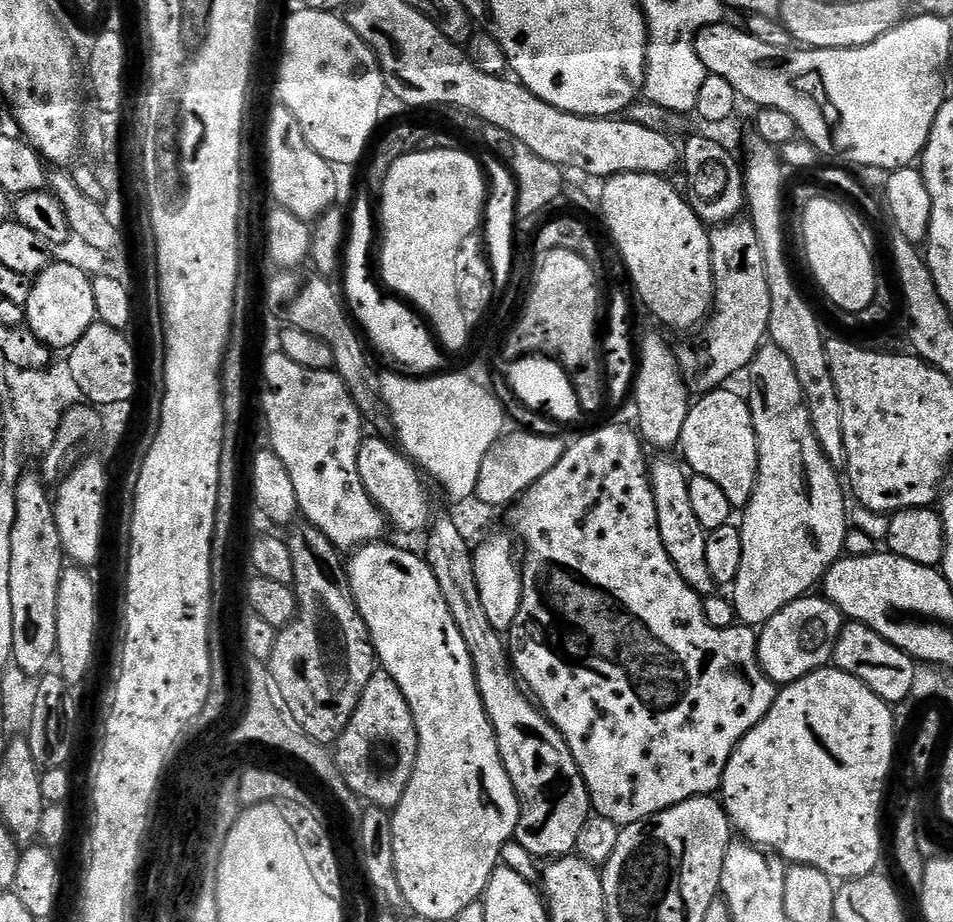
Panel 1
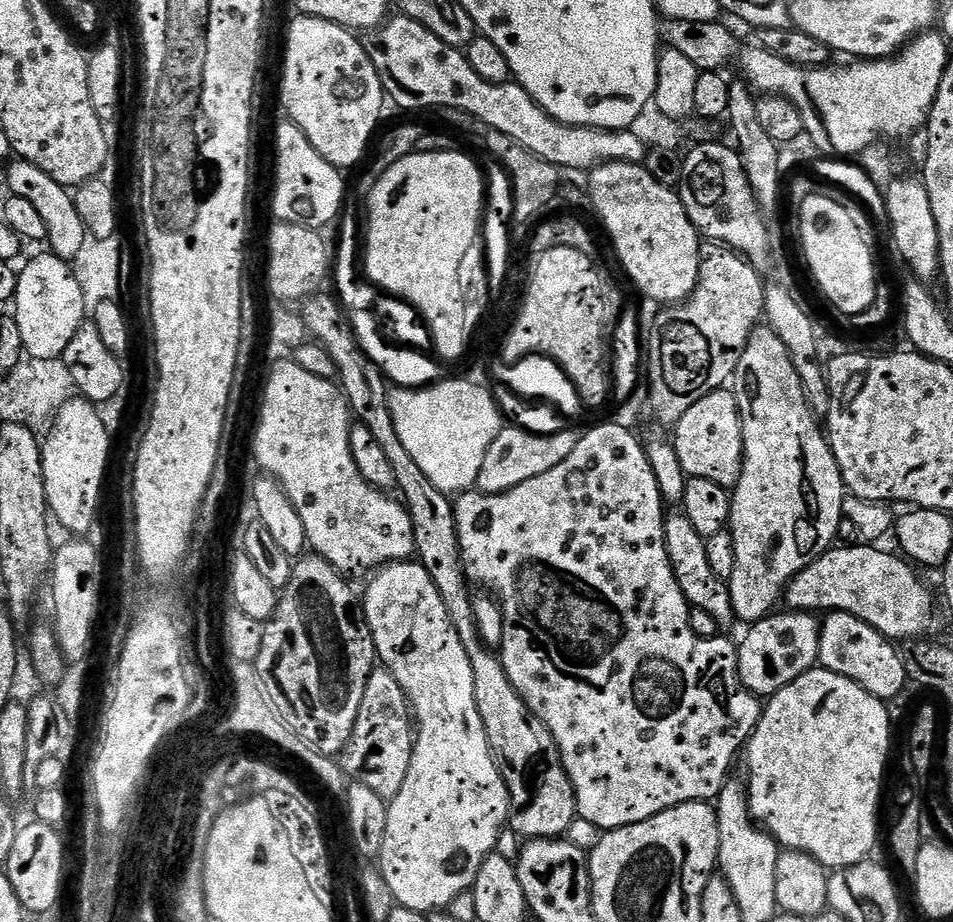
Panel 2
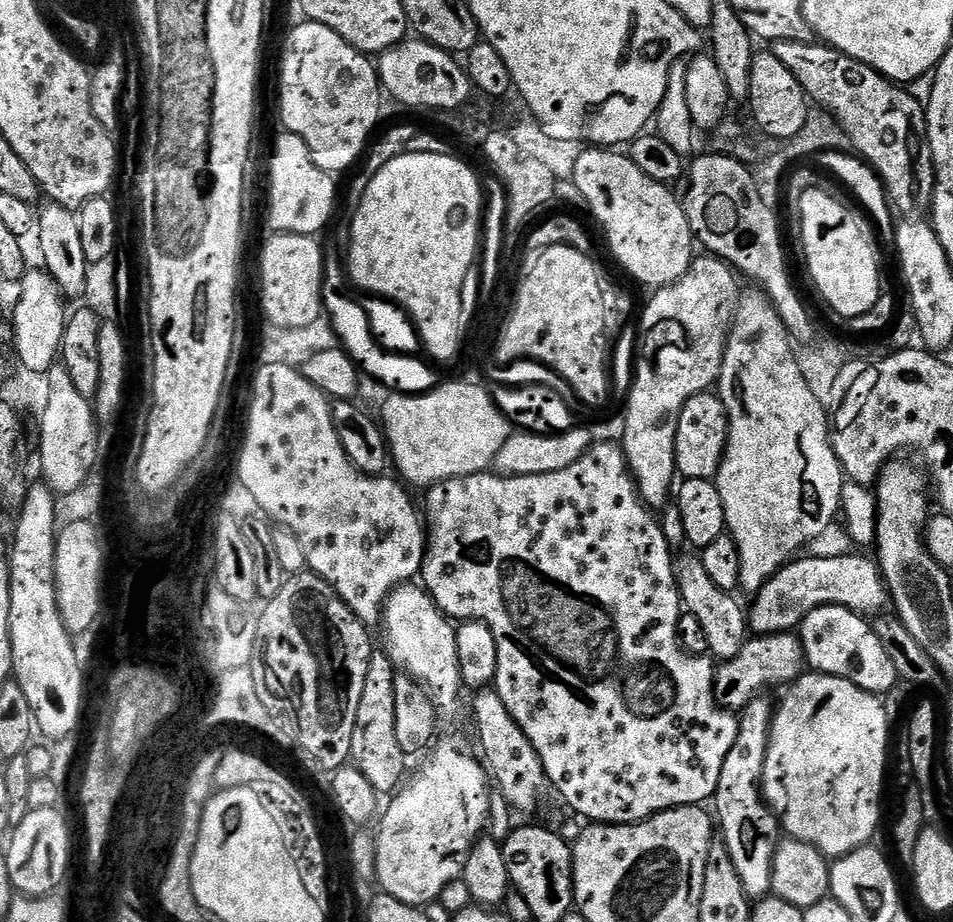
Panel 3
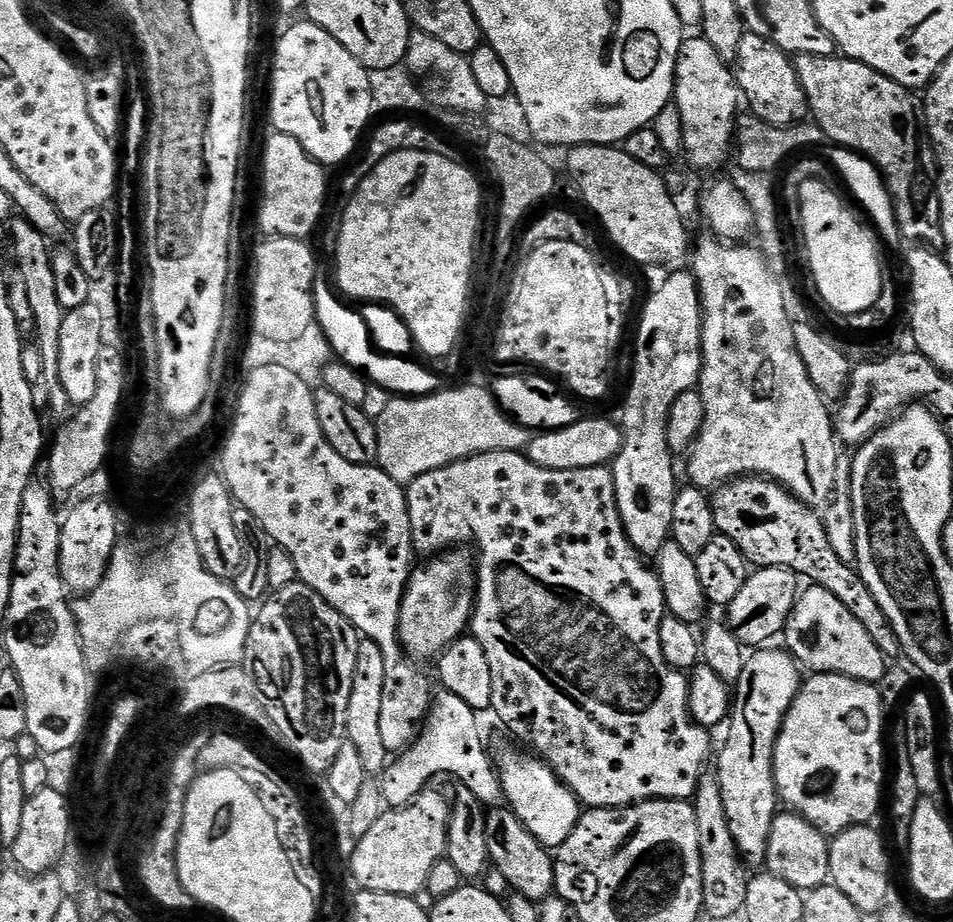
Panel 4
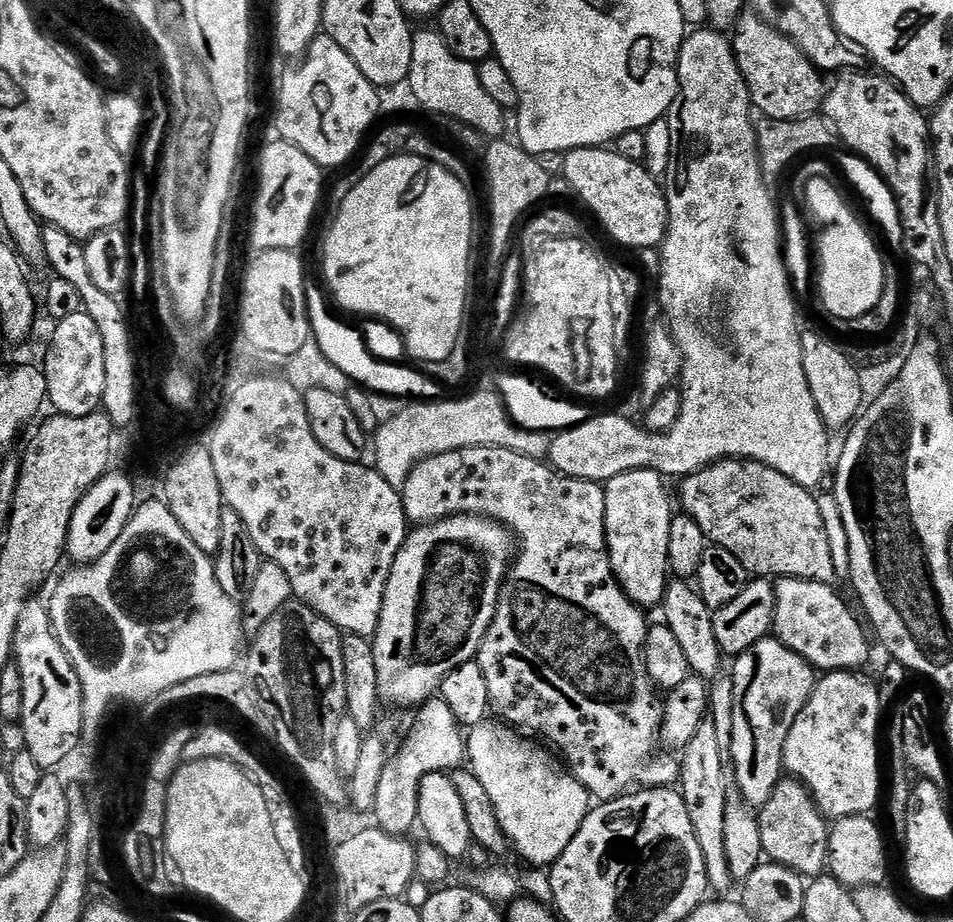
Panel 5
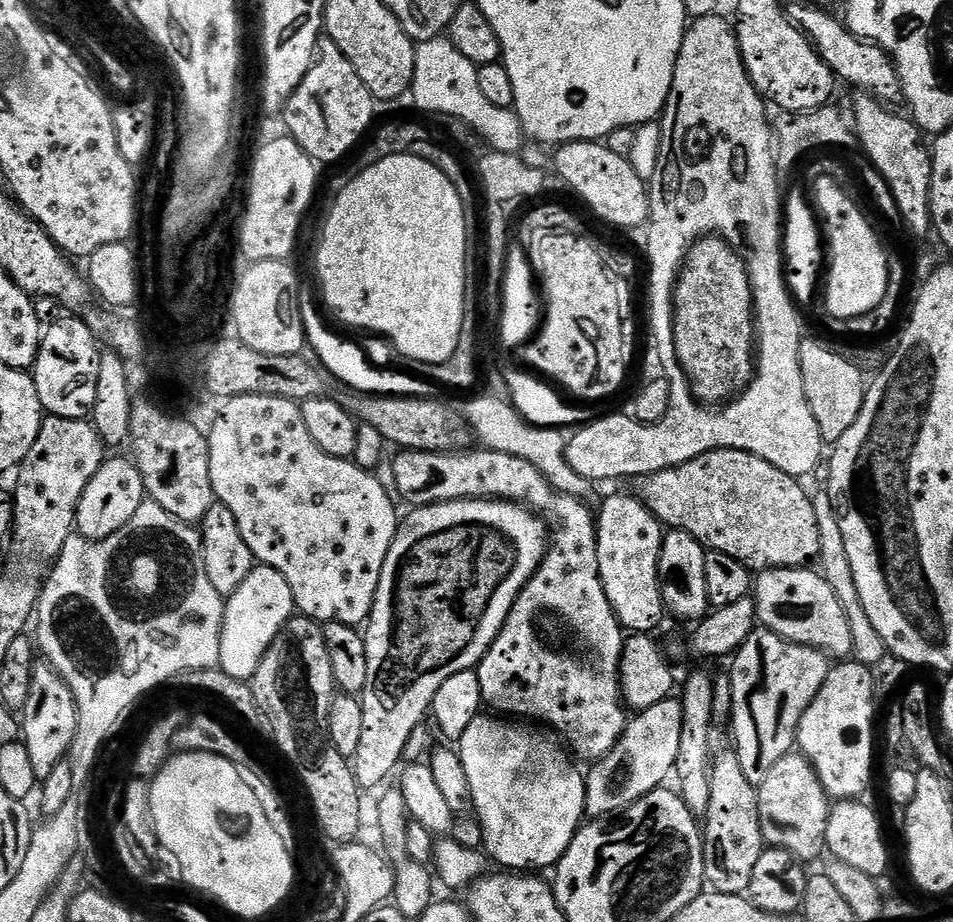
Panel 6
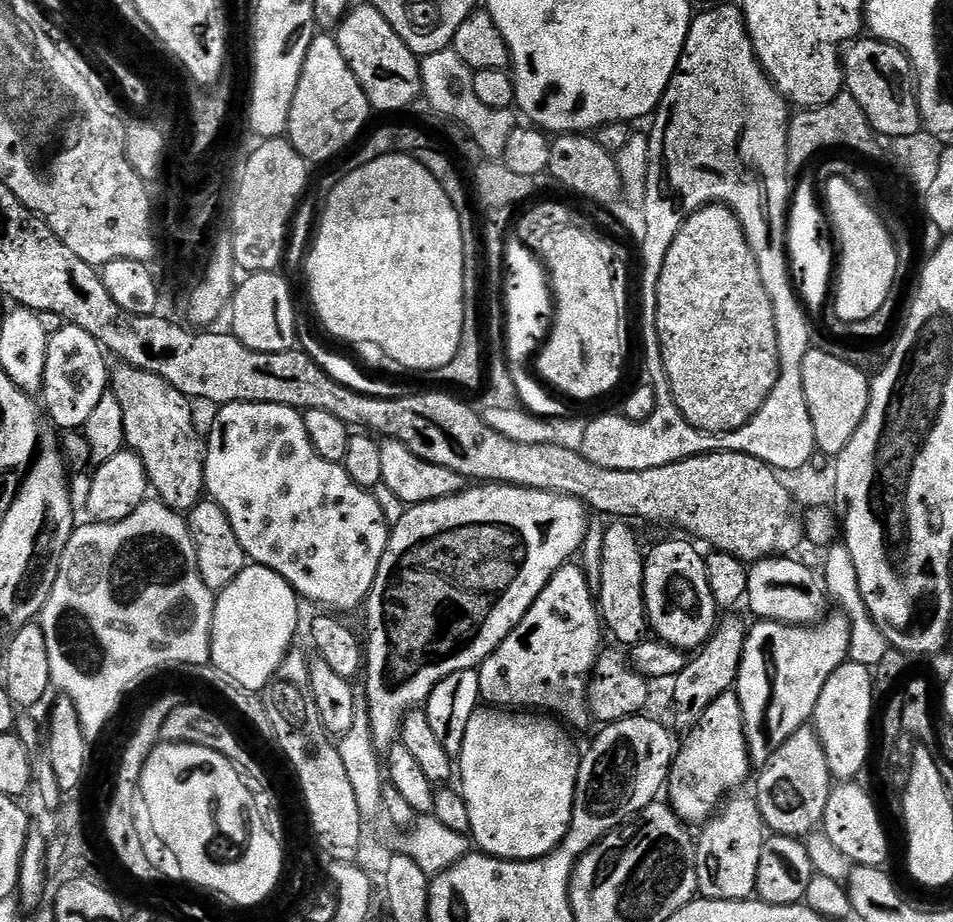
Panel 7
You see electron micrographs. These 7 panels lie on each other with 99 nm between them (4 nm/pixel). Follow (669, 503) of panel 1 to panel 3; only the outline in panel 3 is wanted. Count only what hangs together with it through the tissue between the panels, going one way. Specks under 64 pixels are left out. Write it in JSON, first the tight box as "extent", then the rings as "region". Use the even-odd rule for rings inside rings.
{"extent":[674,550,750,661],"region":[[[688,550],[685,556],[677,555],[674,560],[676,570],[676,585],[680,591],[683,607],[702,625],[706,630],[706,646],[717,661],[732,660],[742,650],[742,646],[750,638],[750,625],[748,612],[735,599],[733,593],[722,590],[714,578],[710,578],[710,570],[702,562],[702,558],[695,551]]]}

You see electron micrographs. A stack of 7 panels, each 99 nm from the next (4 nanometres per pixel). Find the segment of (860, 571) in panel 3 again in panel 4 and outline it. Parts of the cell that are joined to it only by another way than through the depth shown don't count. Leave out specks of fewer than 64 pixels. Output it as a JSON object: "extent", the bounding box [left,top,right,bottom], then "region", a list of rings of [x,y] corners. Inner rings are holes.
{"extent":[726,568,800,650],"region":[[[756,568],[749,575],[746,586],[734,598],[734,602],[726,605],[726,619],[731,624],[738,642],[745,649],[756,650],[783,633],[789,616],[800,593],[799,577],[786,568]]]}

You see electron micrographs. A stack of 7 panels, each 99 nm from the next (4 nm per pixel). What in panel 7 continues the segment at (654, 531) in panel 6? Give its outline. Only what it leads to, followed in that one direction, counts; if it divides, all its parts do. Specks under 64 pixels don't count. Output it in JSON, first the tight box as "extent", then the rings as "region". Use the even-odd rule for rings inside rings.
{"extent":[598,522,649,646],"region":[[[612,522],[605,530],[605,549],[602,552],[602,588],[598,595],[598,607],[603,627],[620,644],[631,646],[649,635],[648,611],[644,601],[645,549],[640,549],[633,525],[628,522]]]}

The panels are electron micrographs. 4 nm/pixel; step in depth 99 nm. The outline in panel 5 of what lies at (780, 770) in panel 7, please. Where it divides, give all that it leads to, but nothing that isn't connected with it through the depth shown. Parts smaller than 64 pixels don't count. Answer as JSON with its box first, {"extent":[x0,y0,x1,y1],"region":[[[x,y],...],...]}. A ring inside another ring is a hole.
{"extent":[758,778,830,878],"region":[[[795,778],[780,779],[758,815],[764,856],[771,863],[781,864],[792,874],[804,878],[815,878],[825,871],[830,824],[805,784]]]}

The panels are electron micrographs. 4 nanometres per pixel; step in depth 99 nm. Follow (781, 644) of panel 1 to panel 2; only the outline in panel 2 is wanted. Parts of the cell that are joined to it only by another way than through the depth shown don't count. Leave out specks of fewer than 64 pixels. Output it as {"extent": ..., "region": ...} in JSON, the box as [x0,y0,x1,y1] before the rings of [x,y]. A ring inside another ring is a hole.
{"extent":[738,611,821,698],"region":[[[783,611],[756,621],[747,629],[744,641],[741,639],[738,644],[740,680],[761,698],[770,698],[778,694],[778,690],[790,686],[790,682],[817,667],[820,658],[821,621],[810,612]]]}

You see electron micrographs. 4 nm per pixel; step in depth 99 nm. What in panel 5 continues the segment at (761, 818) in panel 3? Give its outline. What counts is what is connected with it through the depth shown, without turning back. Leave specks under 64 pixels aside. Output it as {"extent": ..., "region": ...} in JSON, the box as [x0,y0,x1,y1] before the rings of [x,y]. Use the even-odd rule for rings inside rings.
{"extent":[730,638,818,810],"region":[[[769,638],[759,640],[750,650],[746,650],[741,656],[735,657],[736,664],[730,669],[730,675],[734,682],[734,730],[732,731],[732,762],[731,771],[736,771],[736,784],[741,796],[746,803],[751,804],[756,810],[764,807],[764,804],[774,794],[774,786],[785,771],[784,747],[786,738],[790,734],[790,726],[798,718],[798,714],[806,706],[810,694],[816,688],[818,679],[817,669],[807,664],[798,653],[790,650],[781,640]]]}

